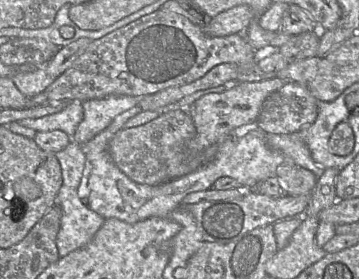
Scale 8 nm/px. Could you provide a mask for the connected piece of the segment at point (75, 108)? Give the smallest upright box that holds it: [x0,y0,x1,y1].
[18,100,84,142]

